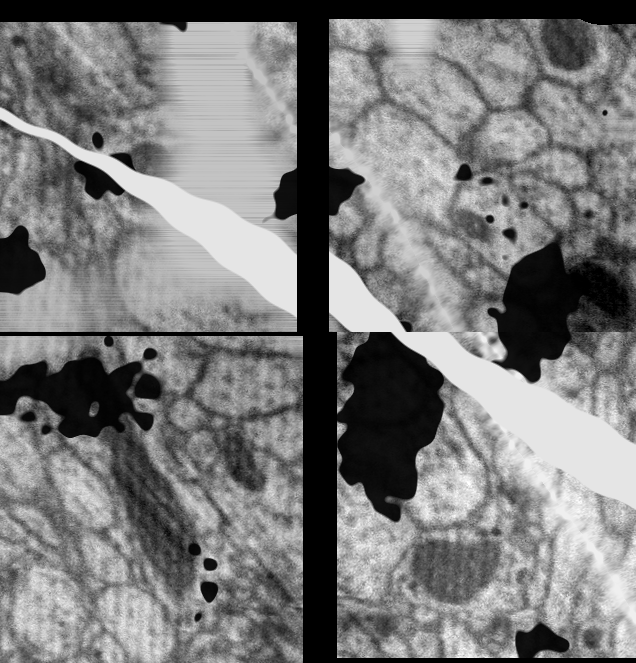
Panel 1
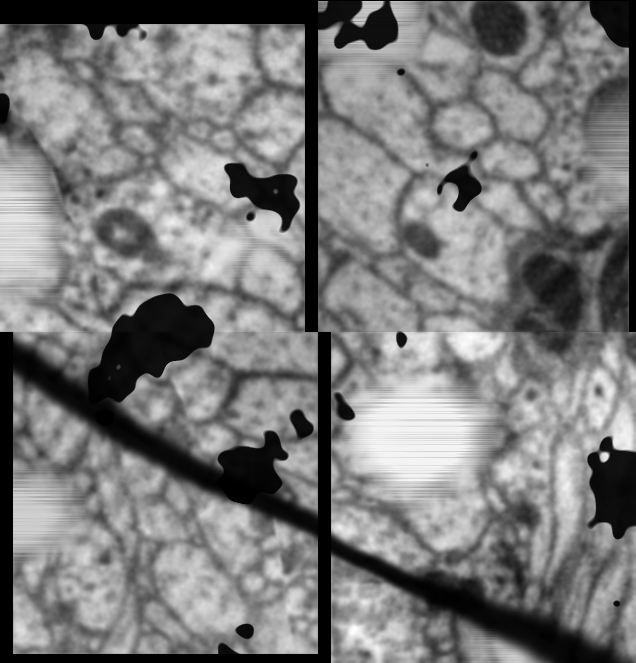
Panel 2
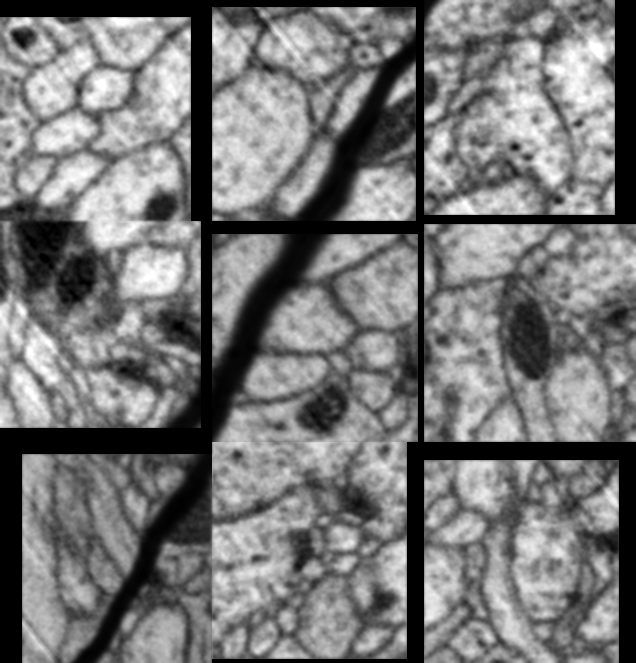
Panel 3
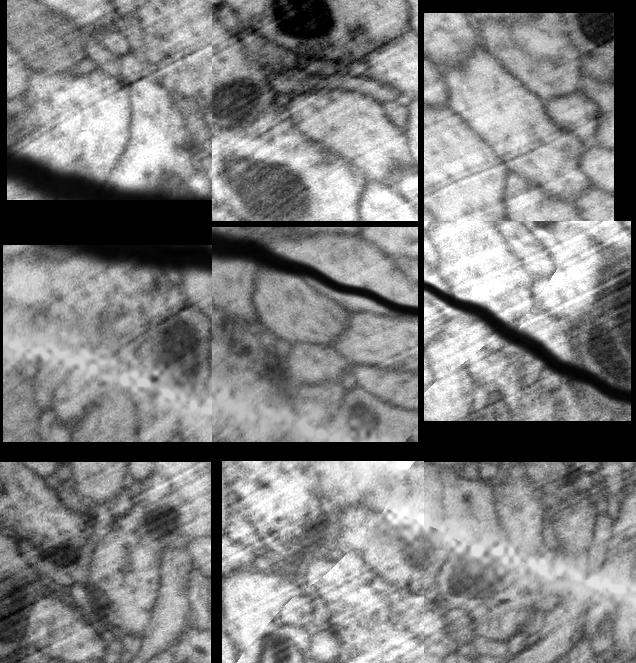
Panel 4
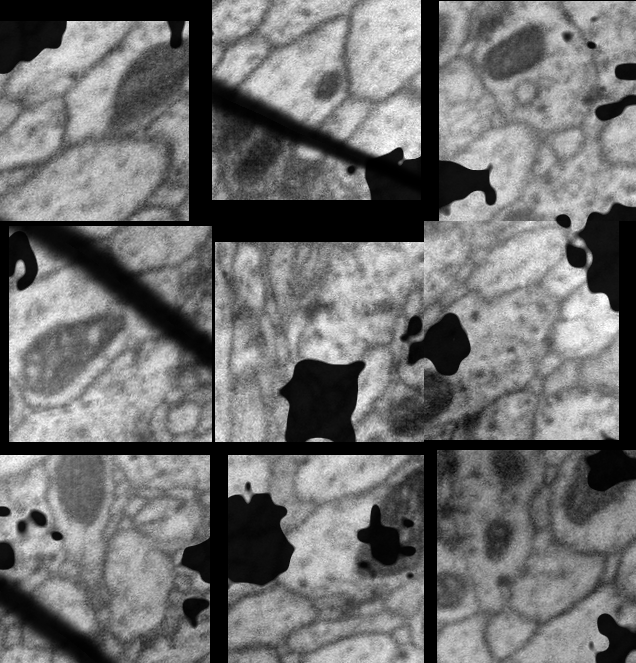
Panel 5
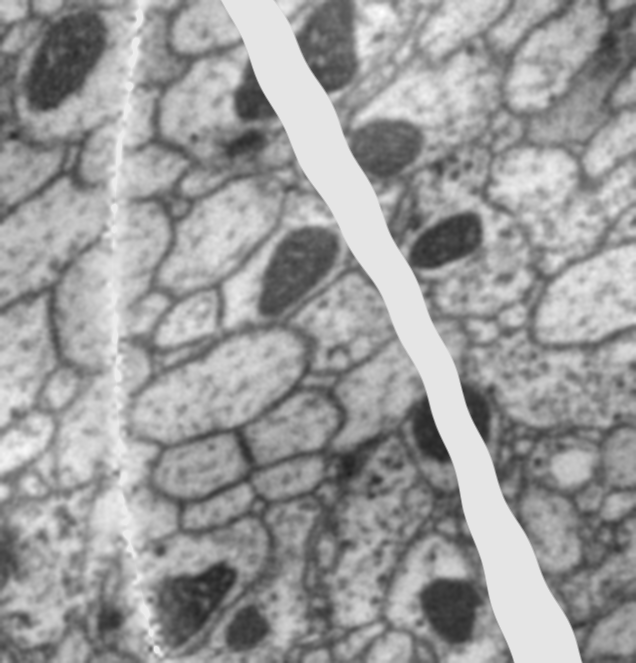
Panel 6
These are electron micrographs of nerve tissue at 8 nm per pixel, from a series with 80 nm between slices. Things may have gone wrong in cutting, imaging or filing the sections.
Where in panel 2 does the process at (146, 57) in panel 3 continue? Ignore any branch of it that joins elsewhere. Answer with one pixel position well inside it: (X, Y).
(432, 49)

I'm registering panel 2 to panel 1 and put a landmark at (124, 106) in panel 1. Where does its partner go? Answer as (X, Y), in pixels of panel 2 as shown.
(91, 169)

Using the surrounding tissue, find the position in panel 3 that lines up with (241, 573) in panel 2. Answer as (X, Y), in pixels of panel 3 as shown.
(378, 542)

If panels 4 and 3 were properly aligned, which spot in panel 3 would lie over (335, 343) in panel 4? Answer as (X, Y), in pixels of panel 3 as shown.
(343, 334)

